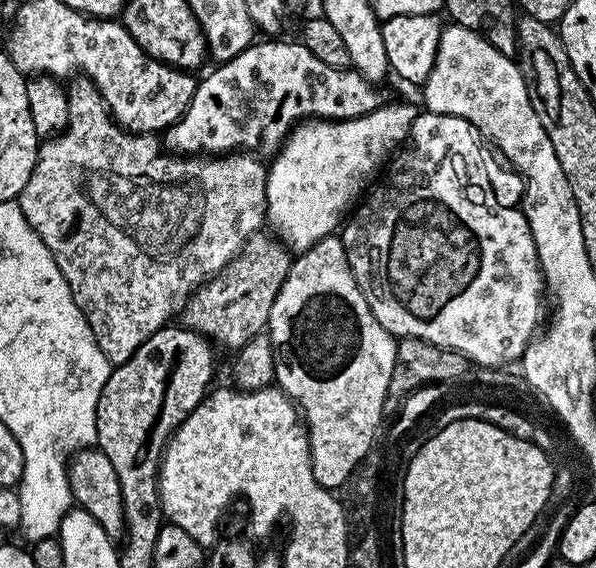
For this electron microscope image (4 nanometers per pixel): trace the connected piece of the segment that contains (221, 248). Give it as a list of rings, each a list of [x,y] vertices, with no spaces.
[[[75,76],[68,85],[68,123],[61,133],[43,140],[38,146],[38,158],[24,191],[16,198],[24,211],[24,219],[41,235],[42,241],[52,251],[56,267],[64,275],[72,291],[76,307],[88,319],[88,327],[96,335],[100,351],[110,360],[111,366],[124,363],[156,331],[160,331],[173,315],[181,314],[192,293],[197,293],[210,278],[216,276],[238,254],[252,234],[259,232],[266,221],[266,170],[267,166],[249,151],[235,151],[225,155],[175,155],[164,151],[159,138],[145,133],[132,133],[122,128],[106,107],[100,91],[88,77]]]

